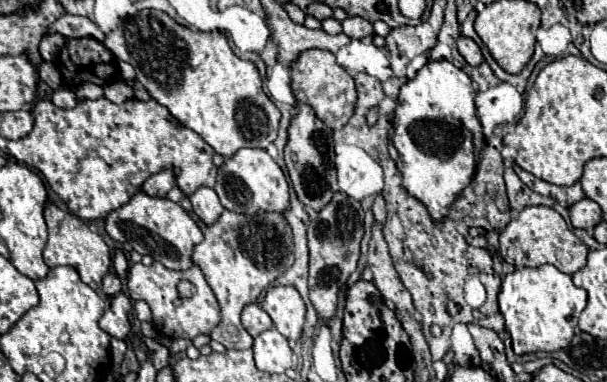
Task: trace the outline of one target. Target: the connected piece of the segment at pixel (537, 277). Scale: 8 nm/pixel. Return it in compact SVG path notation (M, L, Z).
M554 265L522 267L504 277L498 303L506 319L506 329L512 335L516 355L534 351L552 353L570 345L578 317L586 307L586 291L576 287L572 277L558 271Z

